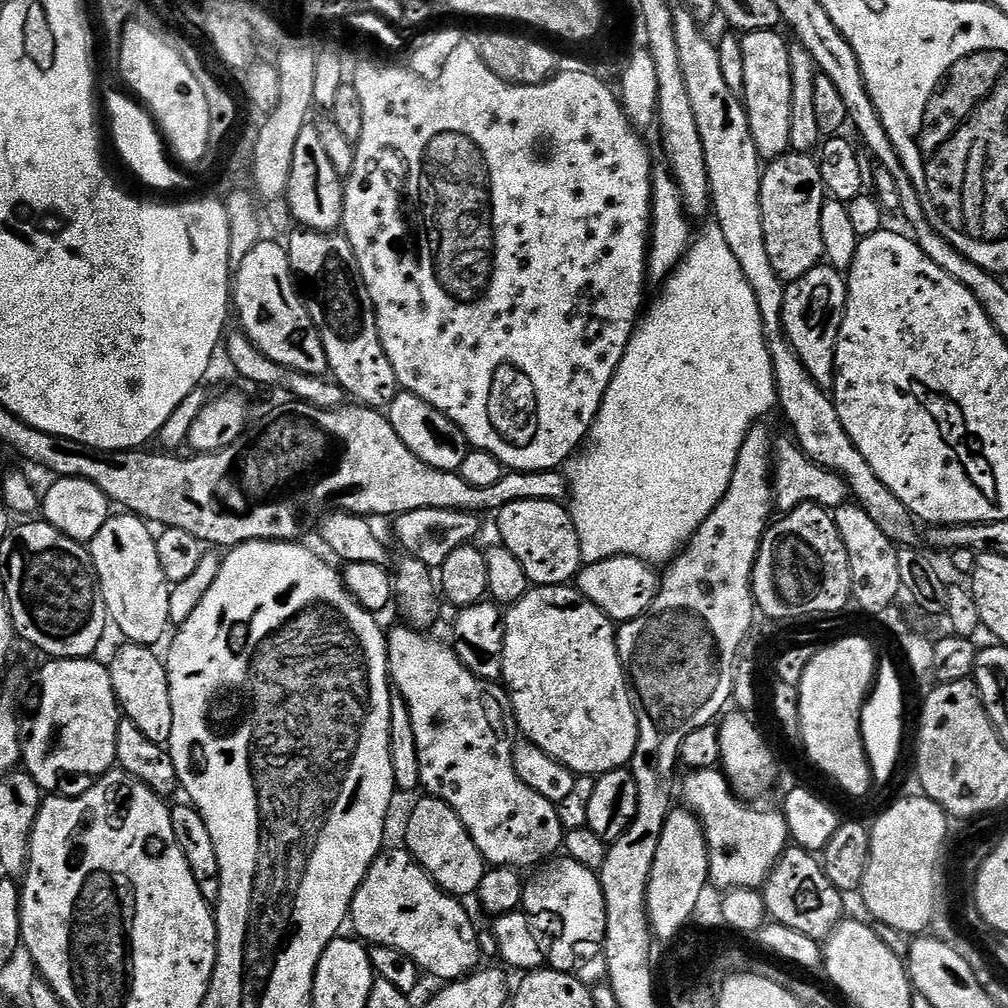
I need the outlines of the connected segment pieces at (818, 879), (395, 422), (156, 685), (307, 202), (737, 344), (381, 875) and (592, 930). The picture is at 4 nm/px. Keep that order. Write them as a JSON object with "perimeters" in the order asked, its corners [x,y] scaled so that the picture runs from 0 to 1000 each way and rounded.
{"perimeters":[[[[779,841],[756,884],[763,910],[769,916],[784,919],[784,923],[792,923],[792,927],[800,927],[800,931],[820,934],[839,909],[838,890],[819,871],[814,854],[799,841]]],[[[397,387],[394,388],[391,399],[385,401],[383,412],[387,423],[391,423],[391,431],[395,431],[398,438],[414,454],[423,458],[423,462],[431,462],[431,466],[442,466],[443,468],[456,467],[466,441],[455,423],[446,419],[446,415],[438,411],[438,407],[431,407],[427,399],[419,399],[419,395]]],[[[120,638],[120,643],[116,645],[109,656],[109,666],[112,677],[112,685],[115,694],[118,698],[120,707],[129,716],[133,716],[133,720],[137,720],[137,724],[141,724],[141,728],[145,728],[145,732],[149,732],[149,736],[163,740],[166,739],[169,732],[169,724],[173,724],[173,700],[169,700],[169,677],[167,676],[167,660],[162,654],[159,655],[154,651],[152,644],[145,639],[128,639]]],[[[306,121],[300,133],[296,133],[284,191],[293,221],[302,228],[332,231],[341,221],[341,184],[342,180],[335,173],[335,169],[331,169],[327,156],[319,145],[316,126]]],[[[702,220],[698,226],[698,235],[693,238],[694,235],[686,243],[675,263],[667,269],[667,273],[658,279],[656,286],[659,287],[656,288],[655,295],[648,300],[644,310],[642,307],[638,311],[637,316],[632,320],[631,327],[617,351],[617,359],[613,359],[613,367],[597,395],[597,403],[583,431],[581,443],[562,461],[562,475],[565,497],[567,496],[567,500],[565,499],[567,517],[573,526],[573,534],[577,538],[580,553],[628,552],[648,562],[662,561],[687,535],[687,531],[694,525],[696,518],[704,514],[708,502],[712,502],[712,498],[720,490],[724,474],[728,470],[728,462],[732,458],[732,446],[736,446],[740,431],[765,405],[767,408],[771,404],[768,363],[764,359],[764,347],[760,347],[760,335],[756,331],[756,312],[752,312],[748,288],[744,288],[744,280],[740,280],[740,272],[736,272],[732,256],[728,256],[724,243],[720,241],[720,232],[716,232],[716,224]]],[[[400,840],[378,844],[367,859],[365,869],[355,879],[349,892],[347,921],[358,934],[375,940],[390,940],[403,946],[413,955],[418,965],[434,968],[437,974],[459,972],[477,959],[478,949],[475,940],[474,921],[468,918],[464,905],[457,894],[438,884],[423,867],[419,858],[414,857]]],[[[556,849],[544,856],[541,856],[530,868],[532,868],[526,875],[525,873],[519,878],[518,884],[518,895],[517,900],[519,904],[529,911],[530,913],[535,913],[535,911],[552,911],[556,915],[556,935],[562,939],[565,940],[571,937],[591,937],[591,938],[596,938],[599,934],[599,929],[601,925],[601,901],[600,901],[600,891],[597,887],[597,881],[594,873],[594,868],[586,861],[581,861],[573,855],[569,855],[568,852],[563,849]]]]}

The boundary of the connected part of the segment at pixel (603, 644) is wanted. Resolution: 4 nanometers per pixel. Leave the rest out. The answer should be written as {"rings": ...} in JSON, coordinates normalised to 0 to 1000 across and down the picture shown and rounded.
{"rings":[[[542,579],[539,581],[525,582],[524,588],[512,599],[507,600],[500,607],[500,666],[498,668],[498,679],[502,684],[508,699],[508,709],[512,711],[513,723],[526,735],[532,738],[546,752],[558,756],[566,766],[577,770],[590,770],[592,772],[600,766],[607,766],[611,762],[626,759],[627,749],[633,740],[633,712],[631,711],[631,699],[629,690],[623,688],[625,675],[621,670],[621,660],[615,656],[613,641],[611,640],[612,620],[589,597],[580,593],[570,581],[558,579]]]}

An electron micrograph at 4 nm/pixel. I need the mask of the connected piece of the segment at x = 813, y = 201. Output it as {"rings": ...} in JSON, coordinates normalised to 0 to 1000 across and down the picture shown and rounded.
{"rings":[[[783,149],[757,168],[754,203],[760,252],[764,252],[764,264],[768,264],[768,272],[772,272],[774,278],[785,280],[814,265],[817,258],[815,204],[818,197],[813,165],[805,154]]]}

